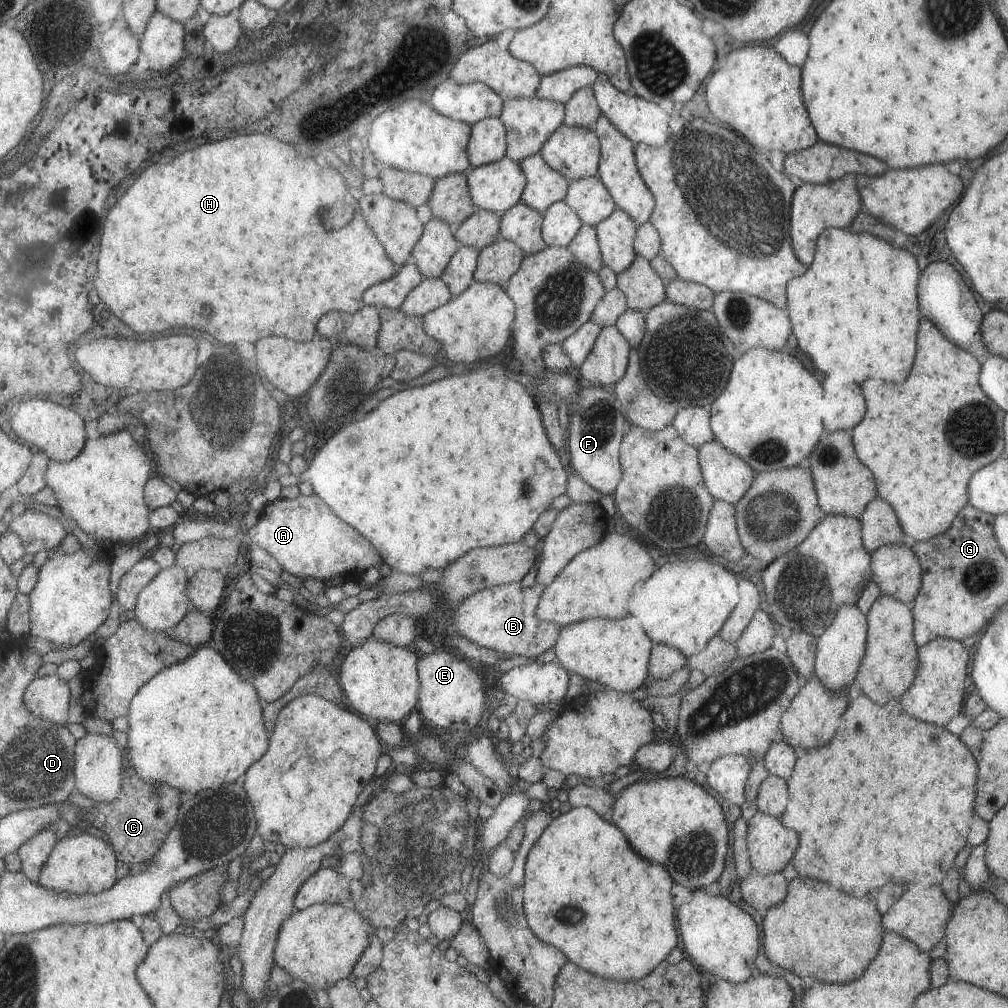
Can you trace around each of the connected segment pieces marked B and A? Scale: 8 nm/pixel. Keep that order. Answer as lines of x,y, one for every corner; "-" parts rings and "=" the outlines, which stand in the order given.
514,582
481,589
466,596
452,616
456,635
495,652
534,659
554,646
560,629
556,624
539,620
534,615
544,588
545,586
537,582
526,588
521,586
520,582
=
299,495
294,499
276,498
266,502
258,511
258,517
254,525
241,528
241,536
244,543
257,544
265,552
268,552
283,571
290,572
300,579
316,578
327,582
335,574
343,573
359,580
361,573
369,568
382,567
382,560
377,551
354,528
345,524
317,495

